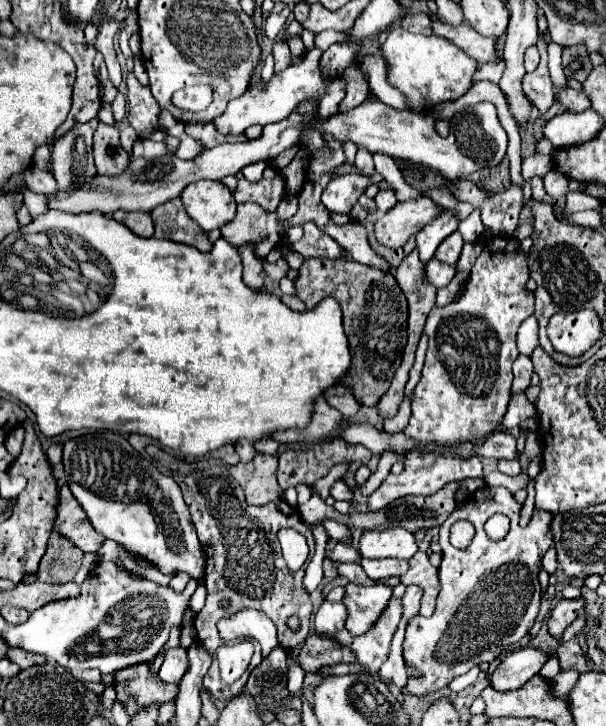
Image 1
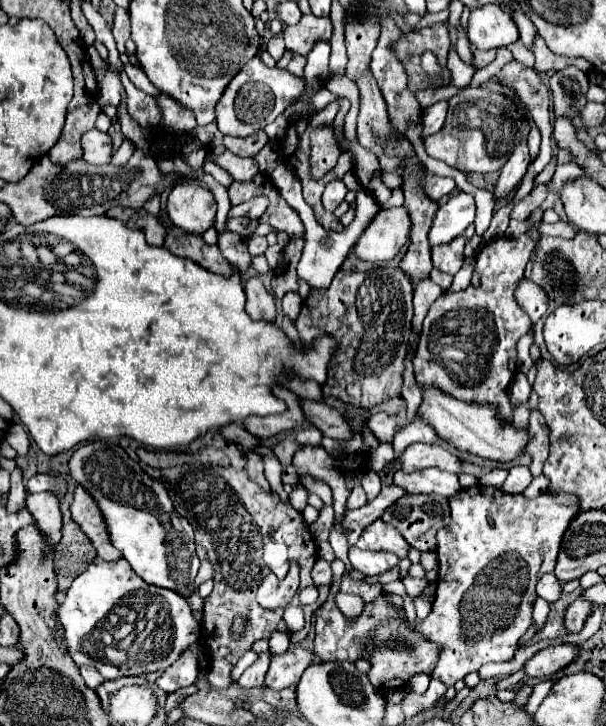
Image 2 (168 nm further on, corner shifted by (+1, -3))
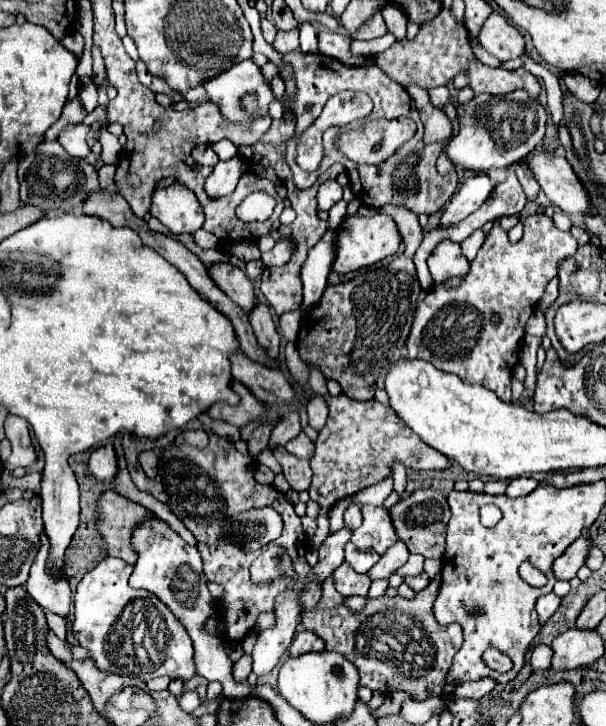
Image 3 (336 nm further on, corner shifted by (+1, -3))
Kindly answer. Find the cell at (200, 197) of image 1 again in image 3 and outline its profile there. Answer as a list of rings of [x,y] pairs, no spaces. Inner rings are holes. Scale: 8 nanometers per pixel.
[[[183,183],[157,189],[151,203],[151,215],[157,217],[171,233],[195,233],[205,223],[205,213],[195,193]]]

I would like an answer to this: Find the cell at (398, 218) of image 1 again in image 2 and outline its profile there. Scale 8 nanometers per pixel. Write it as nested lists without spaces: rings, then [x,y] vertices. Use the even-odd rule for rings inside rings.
[[[405,207],[381,209],[361,233],[359,241],[353,247],[353,253],[361,261],[369,263],[389,261],[407,243],[409,229],[411,229],[411,219]]]

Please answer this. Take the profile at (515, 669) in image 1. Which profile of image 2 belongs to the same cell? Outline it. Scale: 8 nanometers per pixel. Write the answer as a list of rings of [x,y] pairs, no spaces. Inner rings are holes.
[[[561,643],[555,647],[547,647],[543,651],[539,651],[533,659],[529,659],[523,667],[527,677],[549,677],[557,671],[561,671],[563,667],[567,667],[569,663],[573,663],[579,657],[579,647],[571,645],[571,643]]]

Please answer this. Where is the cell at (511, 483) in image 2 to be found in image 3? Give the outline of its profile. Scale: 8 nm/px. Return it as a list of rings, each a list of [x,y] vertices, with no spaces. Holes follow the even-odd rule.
[[[515,477],[507,485],[507,495],[509,497],[521,497],[521,495],[527,495],[535,487],[537,487],[537,481],[533,477]]]

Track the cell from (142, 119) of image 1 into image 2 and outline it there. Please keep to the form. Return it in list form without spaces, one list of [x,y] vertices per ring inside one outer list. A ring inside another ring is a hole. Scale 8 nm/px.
[[[83,3],[83,13],[85,13],[85,17],[89,19],[91,27],[95,29],[97,41],[101,41],[101,43],[107,47],[111,67],[117,67],[117,71],[121,71],[121,69],[123,69],[123,63],[119,61],[119,51],[117,51],[117,47],[115,47],[115,39],[113,39],[113,35],[111,35],[111,27],[109,27],[107,21],[91,7],[91,3]]]

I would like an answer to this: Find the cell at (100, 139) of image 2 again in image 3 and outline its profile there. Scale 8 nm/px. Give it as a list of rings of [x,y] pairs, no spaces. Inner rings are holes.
[[[85,123],[73,125],[73,127],[67,127],[65,131],[61,131],[59,143],[69,151],[69,155],[83,159],[83,157],[87,157],[91,153],[89,133],[91,133],[89,125],[85,125]]]

